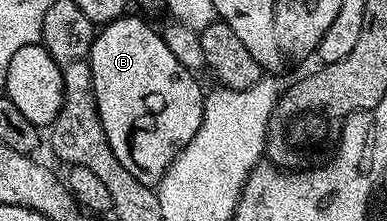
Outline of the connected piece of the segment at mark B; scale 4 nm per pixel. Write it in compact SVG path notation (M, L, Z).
M131 17L115 18L96 33L91 45L93 92L113 156L121 160L125 172L137 176L141 184L155 188L174 164L176 156L189 144L189 140L193 140L193 136L197 136L197 128L201 128L203 119L205 91L199 87L195 79L198 77L184 68L173 52L169 52L169 44L165 44L162 33L149 23Z

